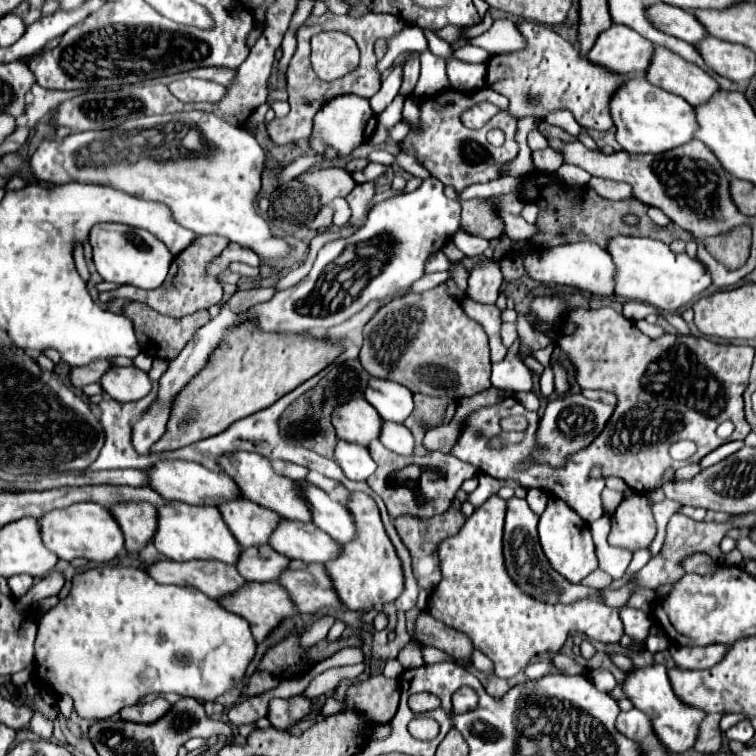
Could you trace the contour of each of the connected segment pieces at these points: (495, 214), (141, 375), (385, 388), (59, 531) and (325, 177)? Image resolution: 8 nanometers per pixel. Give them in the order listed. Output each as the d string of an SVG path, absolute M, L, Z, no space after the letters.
M477 196L469 200L461 200L461 208L463 208L461 224L465 224L469 232L473 232L475 236L487 238L487 240L495 240L503 236L505 224L499 216L499 208L493 196L489 198Z
M115 366L113 372L107 372L101 378L101 386L103 386L103 392L117 402L137 402L145 398L153 388L147 372L135 366L131 368Z
M371 378L365 388L365 400L379 412L383 420L403 424L415 410L413 392L403 384Z
M73 504L69 508L53 510L49 516L39 520L43 530L45 546L55 552L61 560L71 562L73 558L87 558L93 562L109 562L123 550L123 532L115 516L99 504Z
M321 168L303 172L297 176L297 180L317 192L321 206L329 204L337 196L347 196L355 188L353 176L343 168Z

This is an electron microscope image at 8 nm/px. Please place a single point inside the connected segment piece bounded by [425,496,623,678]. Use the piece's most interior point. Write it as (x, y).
(477, 596)

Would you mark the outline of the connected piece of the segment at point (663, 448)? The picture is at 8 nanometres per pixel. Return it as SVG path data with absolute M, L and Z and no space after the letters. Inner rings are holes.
M575 308L569 312L569 322L575 322L577 330L571 336L561 336L557 346L573 364L577 384L607 390L617 396L617 406L613 410L613 416L609 418L607 426L597 436L597 440L593 440L587 448L583 448L575 454L569 454L563 466L553 468L549 464L533 464L529 468L523 468L521 464L525 464L529 460L529 456L533 456L533 452L537 450L539 414L529 412L515 398L505 398L505 402L497 404L497 408L485 408L481 412L477 412L477 416L473 416L473 420L469 420L469 428L465 428L465 432L461 434L461 440L457 442L457 448L453 448L453 454L459 460L471 462L475 468L479 468L479 472L483 472L483 474L487 472L493 478L513 480L513 482L519 482L527 490L537 488L549 496L561 498L585 522L593 522L599 518L597 516L597 498L599 498L599 494L605 486L605 480L609 476L617 476L631 490L645 494L659 486L665 470L669 470L669 468L677 470L685 464L691 464L691 460L683 462L683 464L671 460L669 446L673 442L693 440L697 444L697 454L693 456L693 462L699 462L705 454L709 454L713 448L717 448L719 444L725 442L725 440L717 438L717 434L715 434L717 426L723 420L731 420L735 424L735 432L733 432L731 440L745 440L745 436L749 434L751 426L745 424L745 416L743 416L743 390L747 386L749 370L751 370L753 354L755 354L755 350L751 346L717 344L703 336L673 336L673 334L665 334L659 340L651 340L645 334L641 334L641 330L635 328L635 324L631 320L627 320L623 314L615 312L613 308L599 308L599 310L591 310L591 312L583 310L583 308ZM513 414L527 418L527 422L529 422L527 430L507 432L501 428L501 420L505 416L513 416ZM495 434L501 434L509 442L509 446L501 452L487 448L487 440ZM595 464L603 466L603 478L599 478L599 480L589 478L589 468Z

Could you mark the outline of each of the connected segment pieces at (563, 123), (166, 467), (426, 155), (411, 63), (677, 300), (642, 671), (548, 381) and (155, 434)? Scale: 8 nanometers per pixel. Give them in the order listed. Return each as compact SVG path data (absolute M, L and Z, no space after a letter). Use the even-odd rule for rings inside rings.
M555 110L555 112L549 112L545 118L543 118L547 124L553 124L553 126L561 126L563 130L567 130L571 136L579 136L581 132L581 126L577 124L577 120L573 118L571 110Z
M165 460L161 466L151 468L149 470L149 486L157 492L161 492L161 496L165 496L165 500L179 500L185 504L195 504L195 506L221 506L225 502L231 502L235 498L241 496L235 480L231 476L227 476L225 472L213 472L197 462L181 462L181 460Z
M483 88L479 92L459 92L459 90L445 90L421 102L421 134L409 134L401 146L417 156L417 160L431 172L431 176L439 178L445 186L453 186L457 192L465 190L469 184L483 184L501 178L501 166L515 160L519 154L519 144L515 142L517 134L517 118L509 114L509 100L491 90ZM479 102L491 102L499 108L499 112L479 130L471 130L463 126L461 114L473 108ZM499 128L505 134L503 146L491 146L487 142L487 132Z
M411 56L403 66L403 84L399 88L399 94L401 96L413 96L417 80L419 80L419 58Z
M617 236L609 240L607 252L617 262L617 296L647 302L665 312L683 310L711 286L711 274L697 258L687 252L677 254L667 244L653 238Z
M653 664L647 668L635 668L633 672L629 672L625 684L623 684L625 694L629 696L629 700L635 704L635 708L643 710L649 718L651 724L659 736L659 740L675 754L687 752L695 746L697 738L699 738L699 726L703 722L703 718L707 716L707 712L701 712L695 706L685 704L671 688L669 676L667 676L667 668L663 664Z
M545 368L539 381L540 393L544 397L549 397L554 392L554 375L551 368Z
M151 404L151 408L141 414L141 418L133 424L133 436L131 436L137 454L149 454L149 448L163 436L167 418L169 408L161 410L155 404Z

